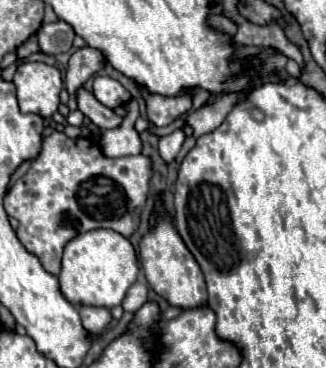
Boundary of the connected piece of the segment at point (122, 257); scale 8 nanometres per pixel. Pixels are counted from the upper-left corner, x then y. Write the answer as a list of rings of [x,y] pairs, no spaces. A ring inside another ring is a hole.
[[[89,230],[75,236],[63,252],[59,284],[63,296],[75,306],[115,308],[123,302],[129,286],[137,280],[139,264],[133,244],[115,230]]]

